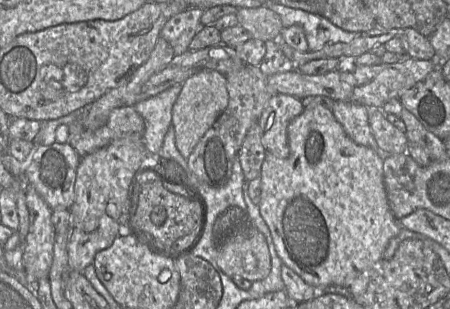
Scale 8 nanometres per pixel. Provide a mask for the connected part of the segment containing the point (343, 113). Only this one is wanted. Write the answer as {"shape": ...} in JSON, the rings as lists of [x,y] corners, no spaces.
{"shape":[[[334,101],[332,112],[353,142],[372,148],[383,159],[391,155],[378,147],[369,125],[369,109],[365,105],[353,101]]]}

